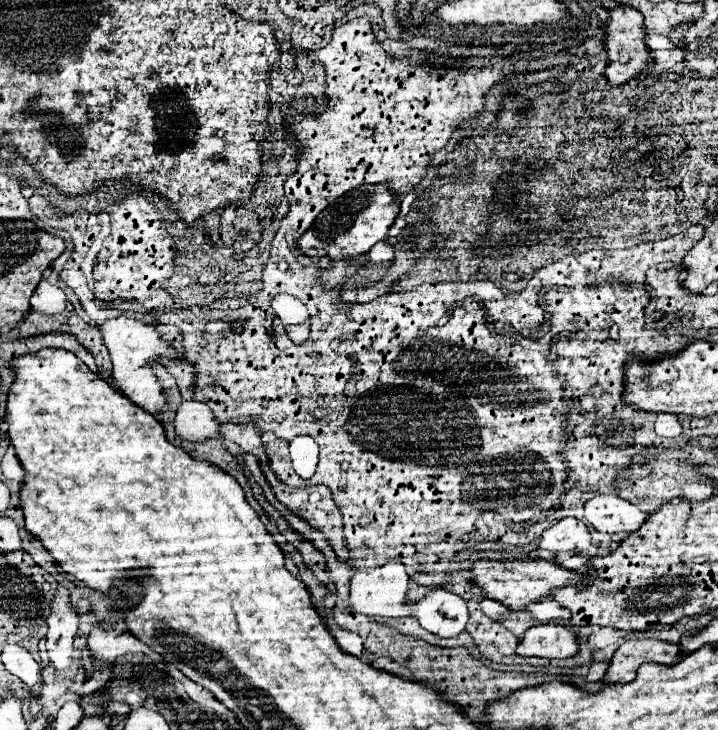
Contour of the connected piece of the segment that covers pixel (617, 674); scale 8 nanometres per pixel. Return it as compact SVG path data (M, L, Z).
M626 640L612 656L602 684L626 684L636 678L636 670L644 662L676 664L680 648L662 640Z

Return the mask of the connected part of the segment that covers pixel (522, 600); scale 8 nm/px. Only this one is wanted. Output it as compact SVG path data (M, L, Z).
M476 560L472 562L472 582L482 590L484 598L496 600L510 610L524 610L526 604L538 602L554 588L566 584L580 584L580 574L570 572L546 560Z

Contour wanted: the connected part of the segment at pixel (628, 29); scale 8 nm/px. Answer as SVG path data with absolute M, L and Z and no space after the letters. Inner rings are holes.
M618 6L618 8L610 10L608 14L610 14L610 20L606 22L606 32L608 32L606 48L610 54L610 64L606 70L606 78L610 84L626 84L638 72L644 72L644 70L650 72L654 68L650 50L644 42L644 38L646 38L644 16L638 10L634 10L632 6Z

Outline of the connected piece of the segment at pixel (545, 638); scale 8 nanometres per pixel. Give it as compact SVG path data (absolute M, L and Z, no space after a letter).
M538 624L524 632L524 638L516 646L520 656L540 658L570 658L578 650L576 632L562 624Z

